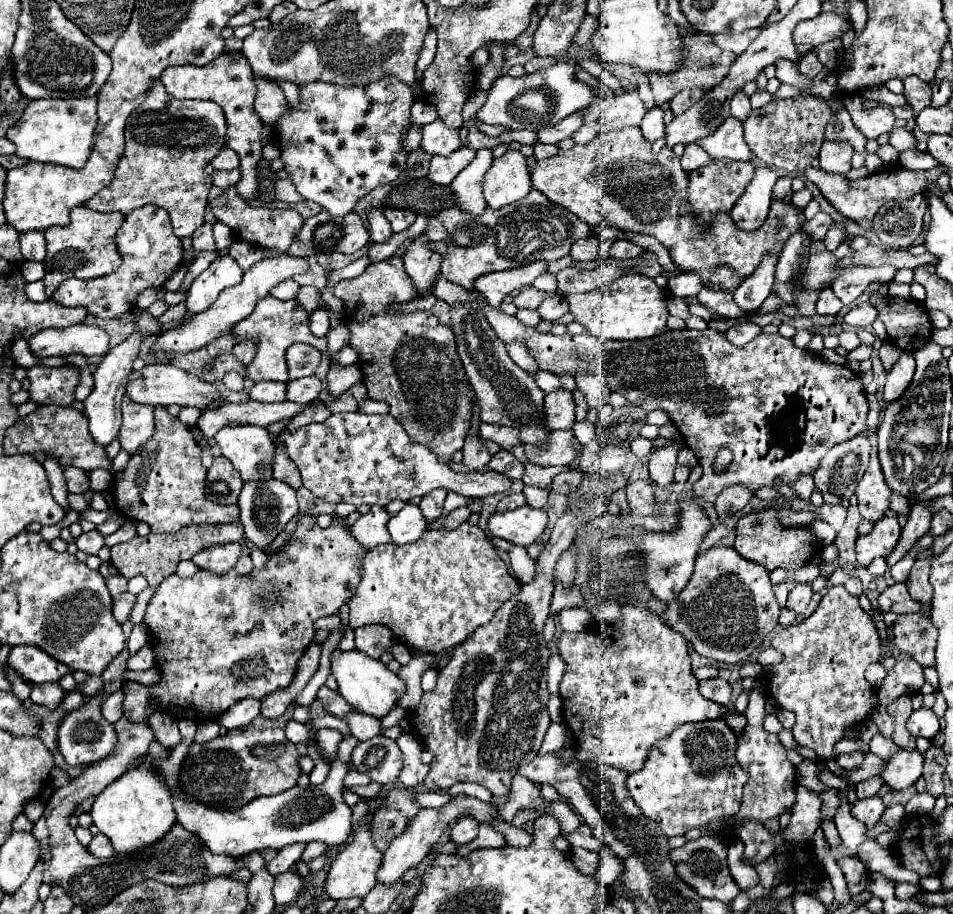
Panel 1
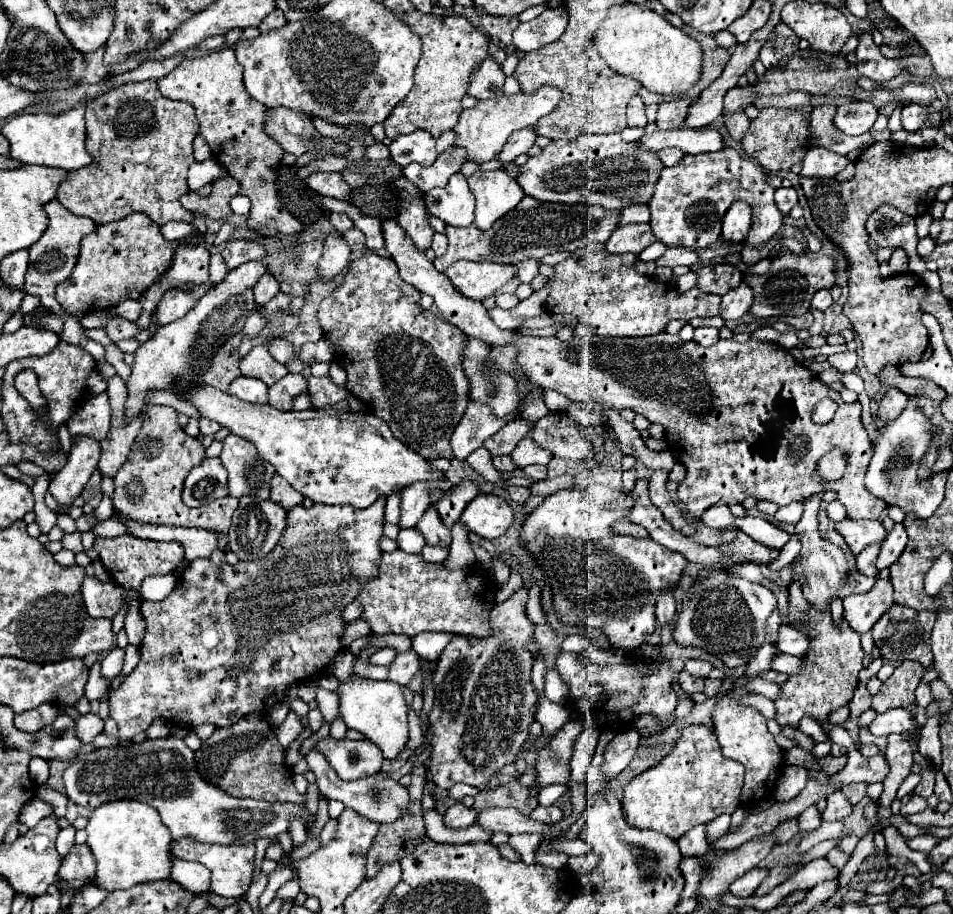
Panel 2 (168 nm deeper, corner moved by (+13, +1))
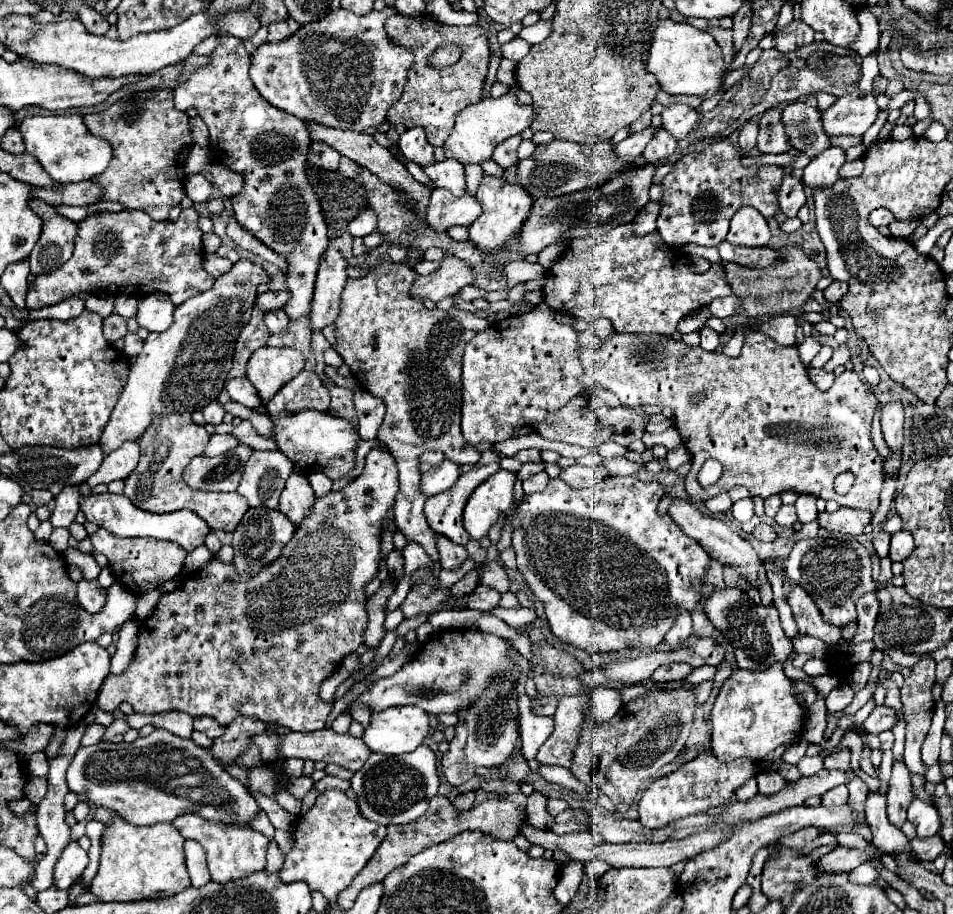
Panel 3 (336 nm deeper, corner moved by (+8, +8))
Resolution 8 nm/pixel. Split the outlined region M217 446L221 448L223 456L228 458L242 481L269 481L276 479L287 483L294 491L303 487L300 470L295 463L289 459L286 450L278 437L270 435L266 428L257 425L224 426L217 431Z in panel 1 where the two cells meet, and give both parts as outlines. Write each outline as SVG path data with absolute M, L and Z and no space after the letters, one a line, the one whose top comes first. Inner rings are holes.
M248 424L224 426L213 438L242 481L273 479L274 437L266 428Z
M274 437L275 457L273 464L273 479L287 483L294 491L303 487L300 470L295 463L289 459L286 450L278 437Z

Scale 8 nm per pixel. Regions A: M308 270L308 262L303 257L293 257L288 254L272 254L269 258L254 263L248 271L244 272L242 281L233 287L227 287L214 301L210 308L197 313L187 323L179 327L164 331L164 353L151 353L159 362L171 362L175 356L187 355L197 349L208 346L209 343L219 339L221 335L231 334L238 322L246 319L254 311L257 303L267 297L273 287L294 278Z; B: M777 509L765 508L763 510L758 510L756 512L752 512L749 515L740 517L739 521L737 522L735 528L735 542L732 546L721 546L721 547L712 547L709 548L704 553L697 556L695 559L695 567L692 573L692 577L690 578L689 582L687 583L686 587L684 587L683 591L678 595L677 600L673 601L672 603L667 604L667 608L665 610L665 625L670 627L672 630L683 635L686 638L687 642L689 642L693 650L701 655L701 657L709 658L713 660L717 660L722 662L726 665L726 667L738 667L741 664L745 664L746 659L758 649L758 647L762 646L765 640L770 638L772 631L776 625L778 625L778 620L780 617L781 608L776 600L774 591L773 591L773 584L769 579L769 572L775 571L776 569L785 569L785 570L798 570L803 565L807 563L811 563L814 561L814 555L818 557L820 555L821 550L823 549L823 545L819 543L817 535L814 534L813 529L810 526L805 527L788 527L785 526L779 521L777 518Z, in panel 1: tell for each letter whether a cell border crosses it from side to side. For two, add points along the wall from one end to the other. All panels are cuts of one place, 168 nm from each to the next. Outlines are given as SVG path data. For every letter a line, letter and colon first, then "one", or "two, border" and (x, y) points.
A: one
B: two, border (732, 545), (741, 556), (757, 562), (769, 571)

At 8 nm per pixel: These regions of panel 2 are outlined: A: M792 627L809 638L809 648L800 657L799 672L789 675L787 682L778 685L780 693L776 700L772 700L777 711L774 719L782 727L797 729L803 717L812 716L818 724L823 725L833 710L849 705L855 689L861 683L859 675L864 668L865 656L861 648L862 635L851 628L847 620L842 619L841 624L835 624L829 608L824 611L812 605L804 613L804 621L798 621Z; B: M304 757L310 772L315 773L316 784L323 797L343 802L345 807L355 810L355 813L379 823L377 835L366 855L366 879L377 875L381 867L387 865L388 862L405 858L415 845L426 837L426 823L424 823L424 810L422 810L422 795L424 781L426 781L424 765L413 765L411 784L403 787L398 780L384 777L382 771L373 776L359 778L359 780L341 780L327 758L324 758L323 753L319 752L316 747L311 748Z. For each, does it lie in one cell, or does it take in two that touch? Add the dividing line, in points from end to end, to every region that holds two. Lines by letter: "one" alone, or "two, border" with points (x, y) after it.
A: one
B: two, border (407, 787), (408, 801), (403, 811), (392, 821), (379, 824)

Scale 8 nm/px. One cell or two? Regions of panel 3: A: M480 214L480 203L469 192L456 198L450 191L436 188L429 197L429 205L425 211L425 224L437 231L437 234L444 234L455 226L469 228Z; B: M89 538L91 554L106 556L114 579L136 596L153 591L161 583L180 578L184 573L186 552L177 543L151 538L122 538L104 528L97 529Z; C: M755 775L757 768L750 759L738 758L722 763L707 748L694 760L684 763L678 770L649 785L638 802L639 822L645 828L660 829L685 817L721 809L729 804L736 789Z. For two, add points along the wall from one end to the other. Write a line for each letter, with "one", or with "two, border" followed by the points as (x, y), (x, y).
A: one
B: one
C: one

